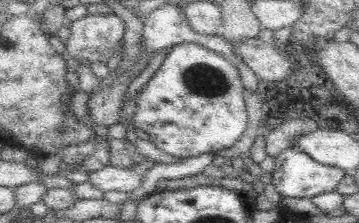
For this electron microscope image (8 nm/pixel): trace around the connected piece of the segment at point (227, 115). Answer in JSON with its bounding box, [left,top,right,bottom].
[132,42,247,158]

